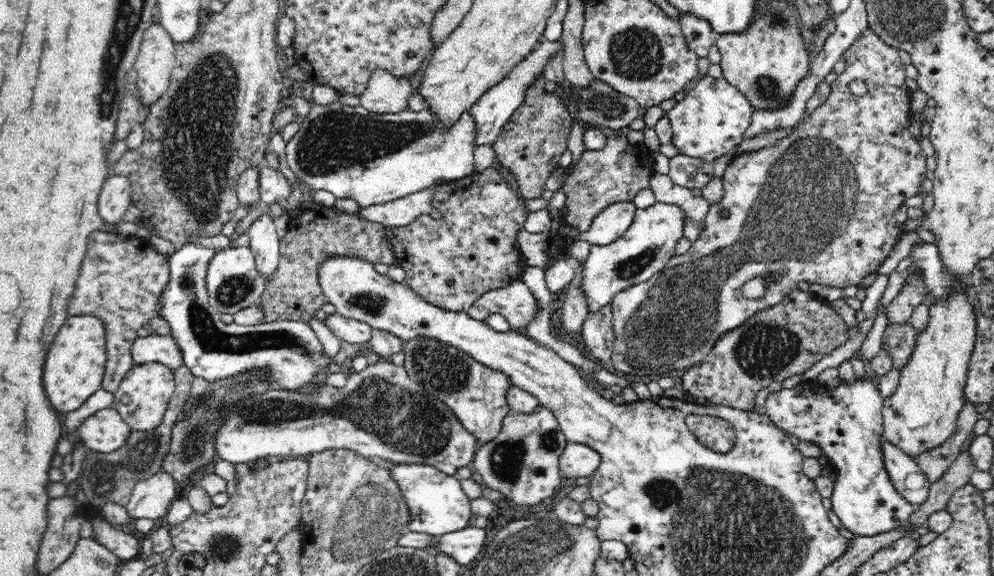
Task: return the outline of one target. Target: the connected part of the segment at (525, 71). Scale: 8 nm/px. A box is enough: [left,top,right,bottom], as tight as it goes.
[470,37,563,147]

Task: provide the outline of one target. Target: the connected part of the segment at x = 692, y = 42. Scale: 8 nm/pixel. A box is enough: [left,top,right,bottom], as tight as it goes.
[680,12,716,57]

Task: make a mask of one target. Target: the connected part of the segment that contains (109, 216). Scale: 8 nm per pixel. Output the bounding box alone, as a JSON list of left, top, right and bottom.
[98,175,132,224]

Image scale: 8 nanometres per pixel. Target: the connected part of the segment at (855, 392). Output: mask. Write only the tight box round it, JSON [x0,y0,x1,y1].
[762,373,916,536]

